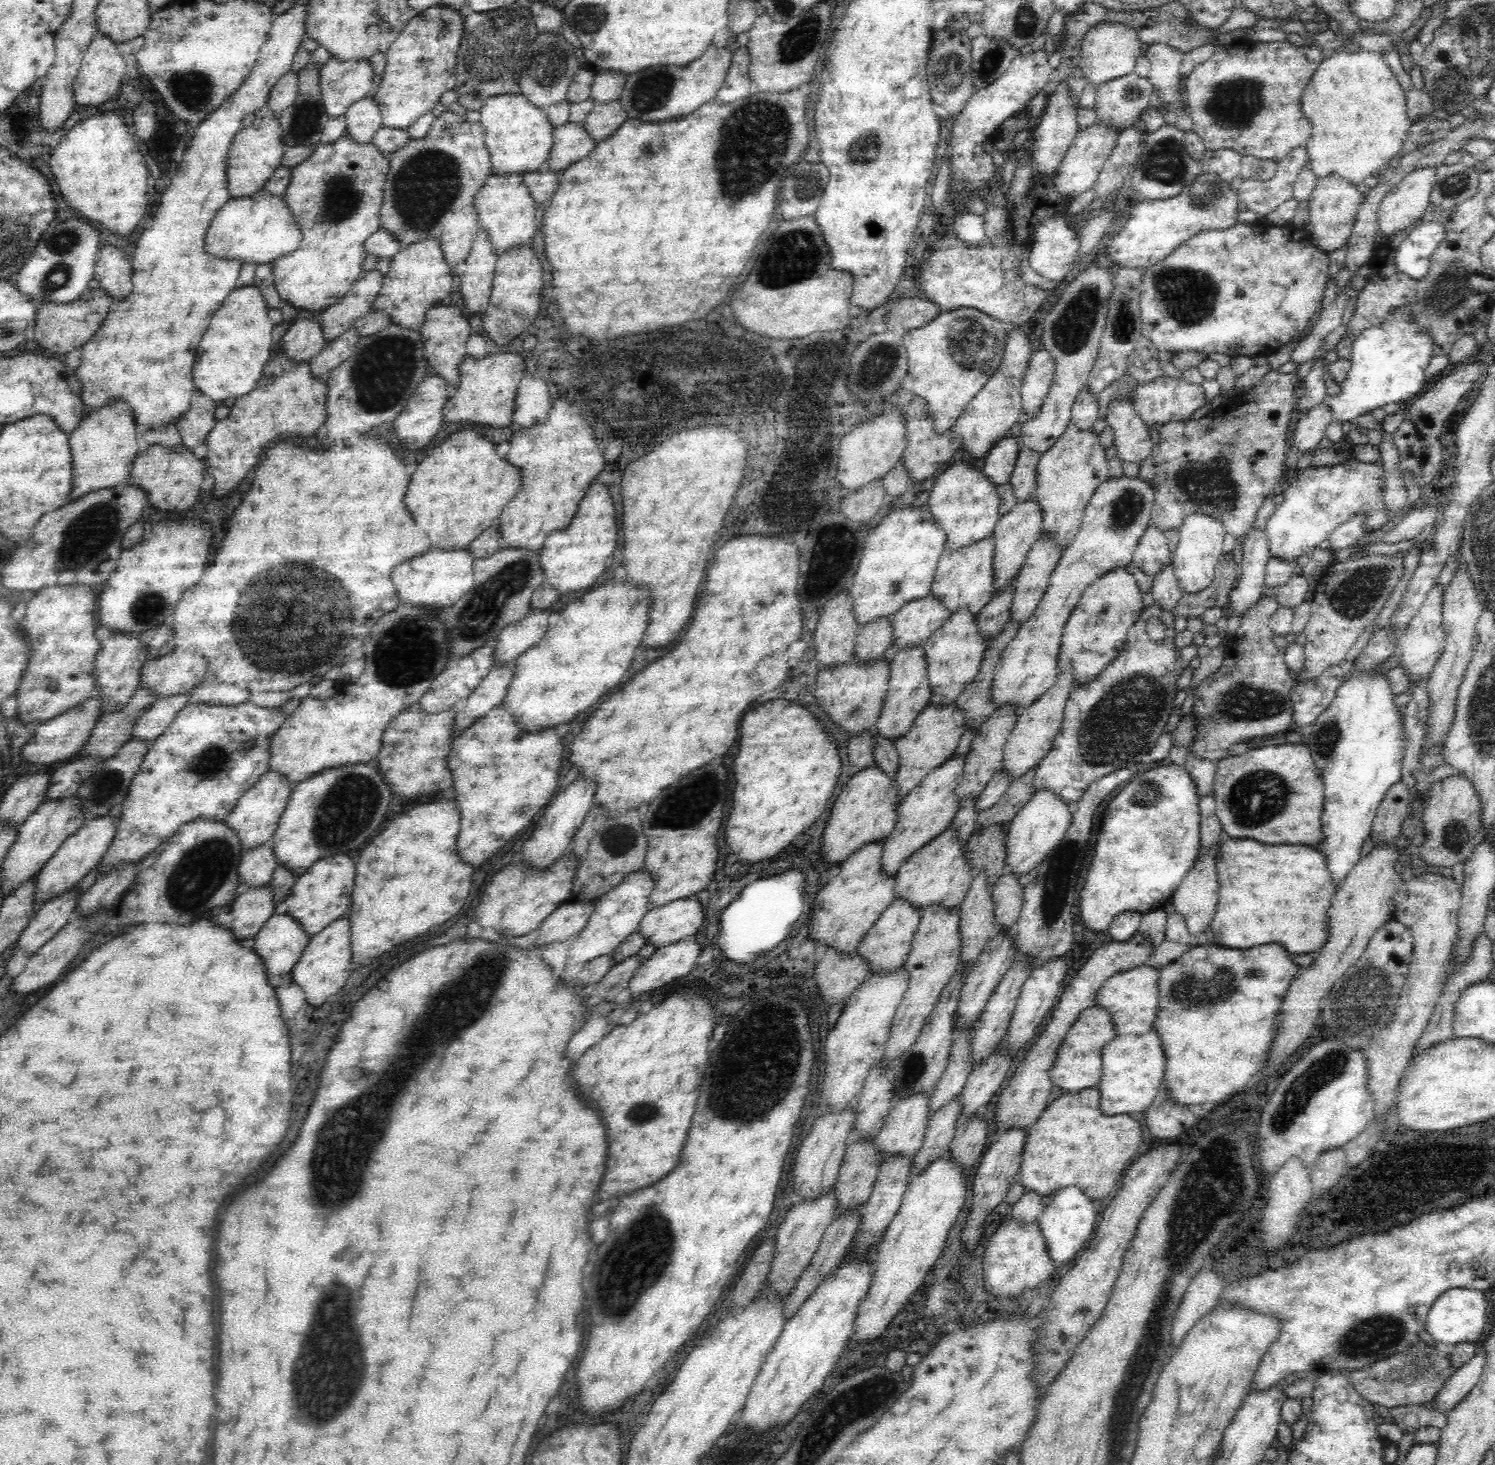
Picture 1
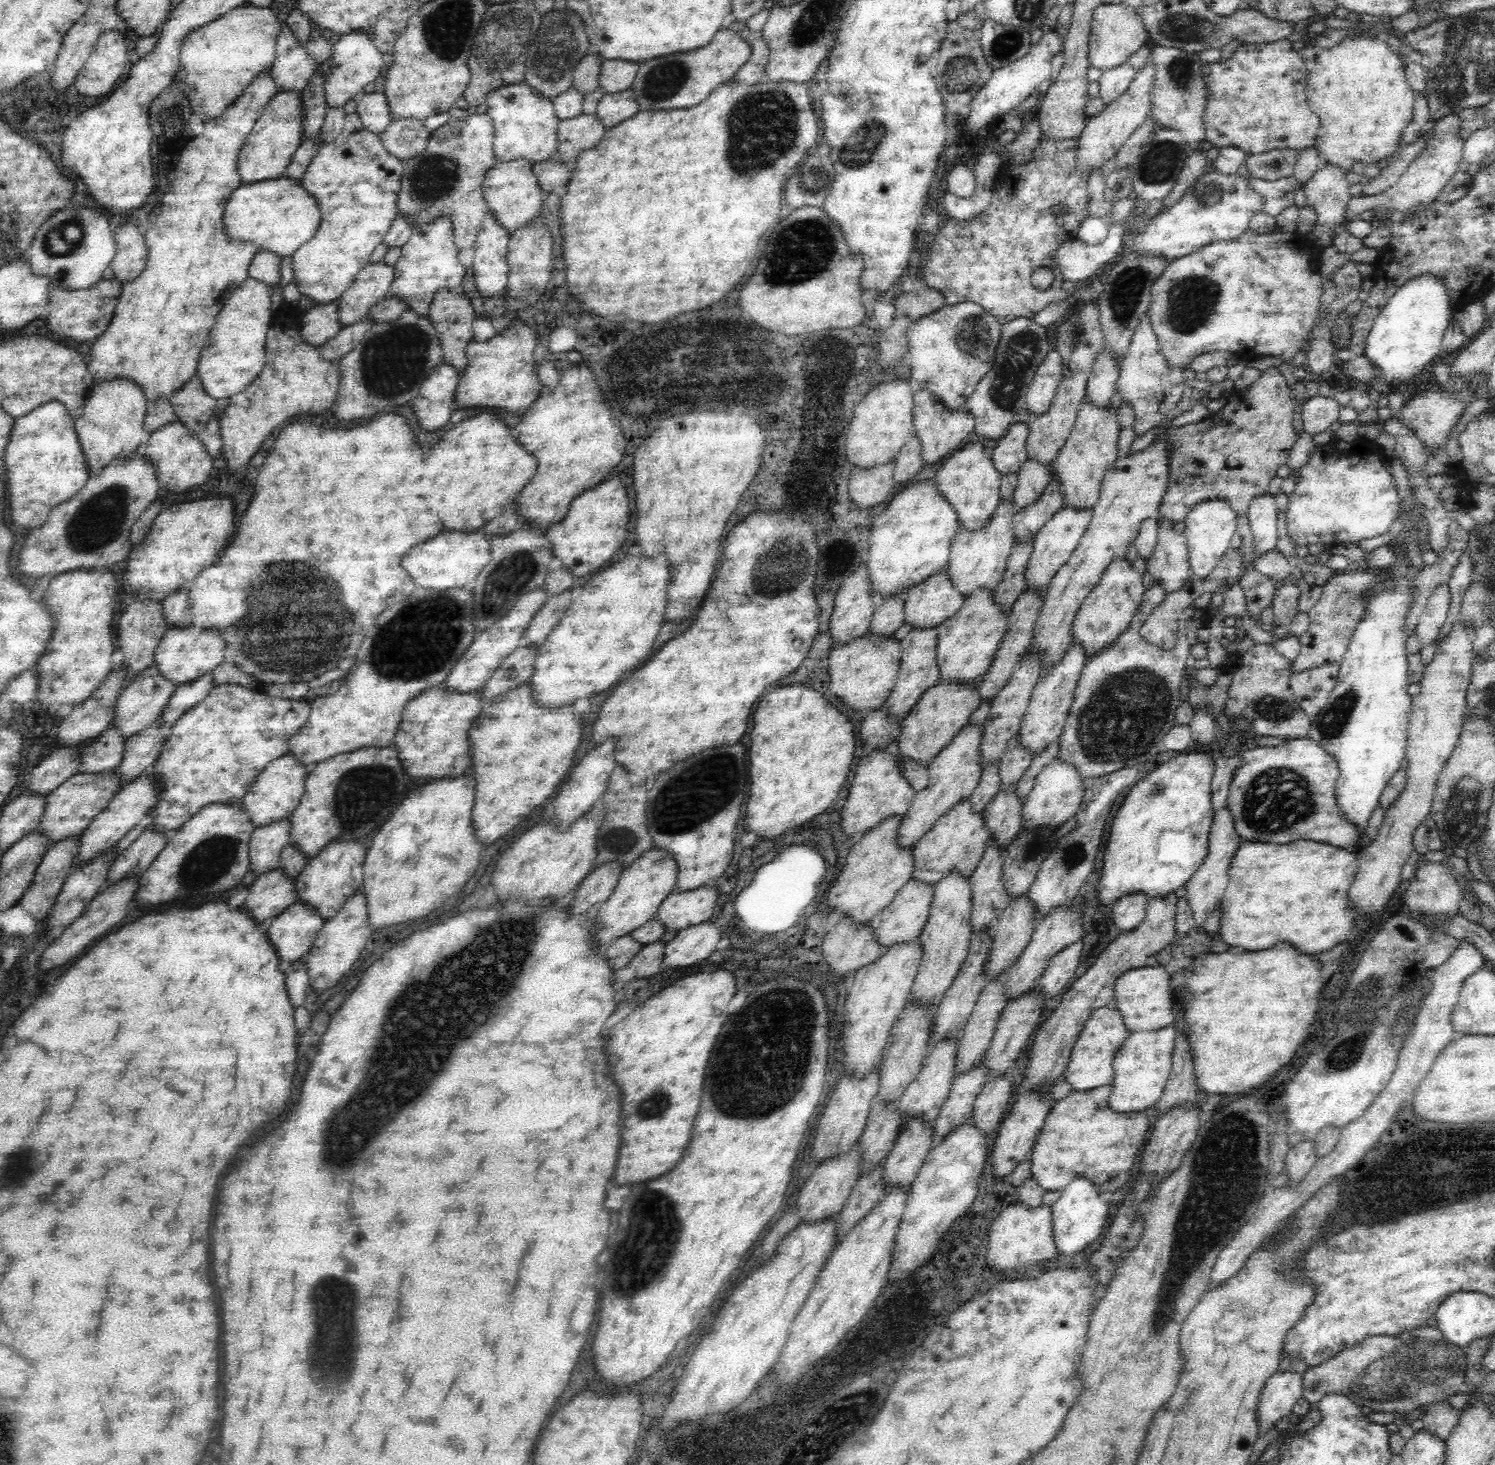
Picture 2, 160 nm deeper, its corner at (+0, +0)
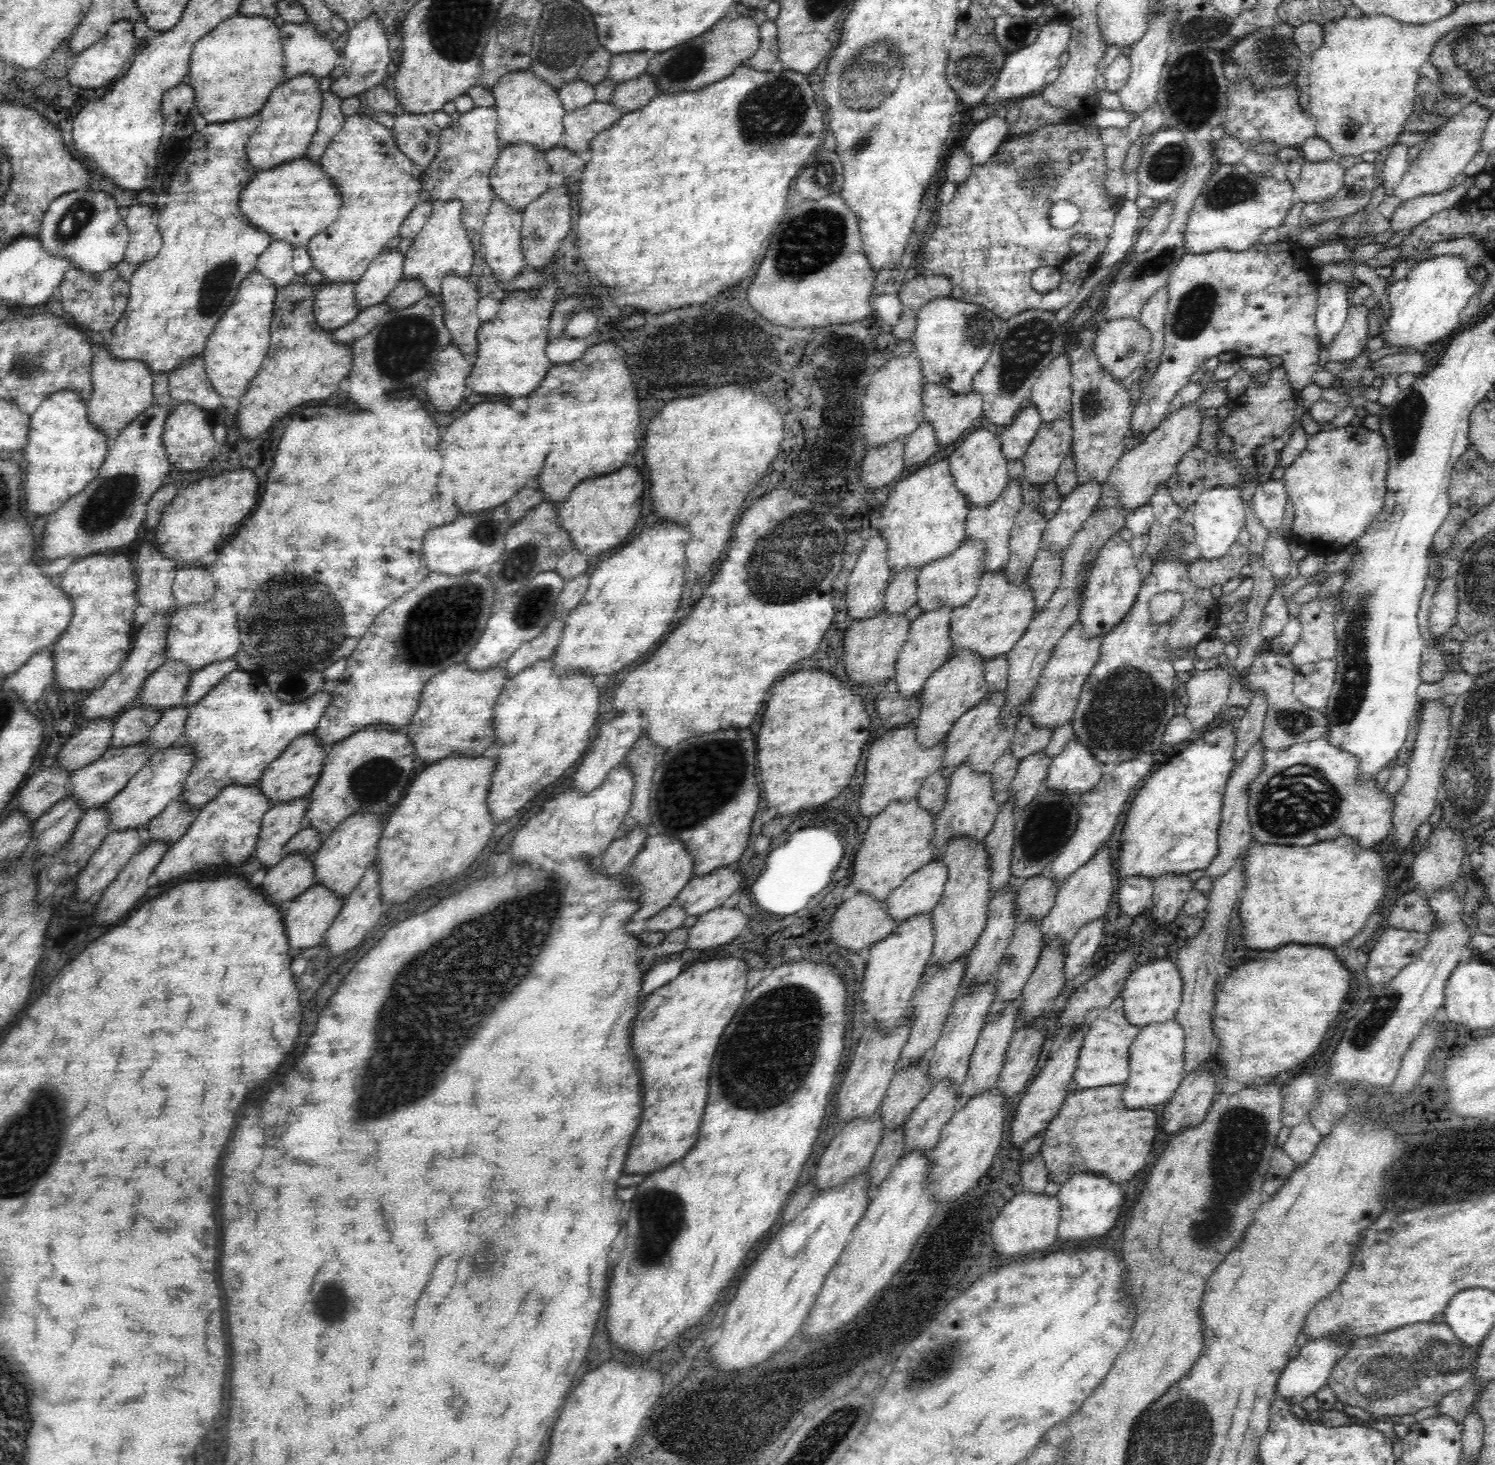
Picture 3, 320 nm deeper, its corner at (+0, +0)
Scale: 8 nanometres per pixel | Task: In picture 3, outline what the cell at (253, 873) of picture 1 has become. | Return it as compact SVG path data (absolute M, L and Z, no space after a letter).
M309 794L290 803L275 803L264 815L254 854L264 867L282 860L282 846L302 829L308 810Z

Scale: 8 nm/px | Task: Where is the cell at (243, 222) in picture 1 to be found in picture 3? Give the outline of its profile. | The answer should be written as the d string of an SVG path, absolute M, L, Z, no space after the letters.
M307 156L278 164L267 171L257 171L240 193L241 214L253 226L267 232L273 240L286 240L294 249L307 246L309 240L336 220L341 195L333 180L321 170L319 162Z

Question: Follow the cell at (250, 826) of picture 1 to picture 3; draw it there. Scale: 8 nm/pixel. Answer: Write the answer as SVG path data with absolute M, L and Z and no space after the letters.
M315 730L304 732L303 735L295 738L275 761L268 765L256 783L261 794L265 795L272 806L275 803L290 803L291 800L302 799L310 794L320 776L328 750L328 746L325 747L317 739Z

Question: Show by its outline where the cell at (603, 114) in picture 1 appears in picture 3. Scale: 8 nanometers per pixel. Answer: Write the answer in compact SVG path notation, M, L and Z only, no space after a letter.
M645 71L632 80L616 85L609 102L614 107L620 108L623 114L626 114L642 108L657 95L657 82L652 75Z

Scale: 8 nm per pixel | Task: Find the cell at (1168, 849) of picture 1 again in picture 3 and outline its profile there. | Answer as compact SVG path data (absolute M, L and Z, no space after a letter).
M1230 721L1221 722L1218 727L1215 727L1198 739L1191 741L1191 743L1174 755L1170 760L1156 770L1154 774L1150 774L1150 778L1146 778L1146 784L1140 788L1128 814L1126 814L1126 824L1122 832L1122 850L1120 850L1120 860L1118 860L1118 874L1120 876L1145 876L1146 878L1159 878L1162 875L1184 875L1192 872L1192 870L1200 870L1200 868L1207 869L1210 866L1211 860L1216 858L1218 854L1218 829L1222 818L1223 794L1225 786L1228 782L1231 772L1236 766L1234 760L1234 751L1236 748L1236 728Z

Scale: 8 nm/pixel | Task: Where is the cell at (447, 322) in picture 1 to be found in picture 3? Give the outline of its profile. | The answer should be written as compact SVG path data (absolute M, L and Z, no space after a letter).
M450 271L442 281L440 297L451 342L462 355L473 357L477 352L477 334L483 323L476 309L481 298L479 290L469 278Z

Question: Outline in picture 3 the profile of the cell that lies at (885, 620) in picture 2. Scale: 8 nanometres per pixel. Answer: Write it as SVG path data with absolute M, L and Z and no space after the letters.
M906 568L902 572L893 572L888 587L886 587L885 600L885 612L890 614L906 613L909 608L912 608L917 603L917 576L919 575L920 568Z

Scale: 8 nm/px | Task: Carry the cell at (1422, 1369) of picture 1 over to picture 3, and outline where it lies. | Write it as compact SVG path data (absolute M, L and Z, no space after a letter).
M1446 1323L1411 1324L1382 1334L1353 1339L1353 1347L1337 1361L1326 1382L1342 1404L1358 1407L1375 1418L1415 1415L1427 1406L1438 1405L1449 1392L1462 1388L1472 1378L1478 1349L1467 1347Z

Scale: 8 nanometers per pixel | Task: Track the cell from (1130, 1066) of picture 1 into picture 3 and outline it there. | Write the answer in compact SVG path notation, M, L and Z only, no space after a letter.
M1176 1019L1163 1023L1152 1023L1141 1027L1140 1034L1133 1040L1129 1048L1130 1078L1124 1090L1126 1108L1146 1108L1154 1104L1164 1104L1174 1096L1174 1090L1182 1082L1184 1071L1184 1029Z

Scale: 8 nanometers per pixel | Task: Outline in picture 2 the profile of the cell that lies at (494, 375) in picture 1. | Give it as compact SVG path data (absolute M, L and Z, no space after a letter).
M522 319L514 320L508 328L504 328L502 332L498 332L486 341L482 342L474 339L467 346L468 366L460 377L458 392L455 394L455 404L462 406L462 408L470 408L470 406L486 406L488 410L502 408L507 413L522 410L523 414L527 411L528 406L540 396L540 390L544 388L535 373L535 366L538 362L534 360L534 351L538 339L537 331Z

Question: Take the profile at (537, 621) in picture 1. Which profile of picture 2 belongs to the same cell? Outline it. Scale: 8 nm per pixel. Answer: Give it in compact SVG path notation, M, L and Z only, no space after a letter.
M568 588L560 594L552 595L546 601L546 604L536 613L536 616L530 621L530 626L520 639L519 646L540 647L546 640L546 637L552 632L552 629L558 624L558 621L564 616L569 605L572 604L572 590Z

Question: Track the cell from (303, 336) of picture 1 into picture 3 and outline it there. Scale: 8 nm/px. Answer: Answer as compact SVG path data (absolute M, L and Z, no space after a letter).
M356 282L322 284L315 294L313 306L318 326L336 330L348 324L359 312L355 297Z

